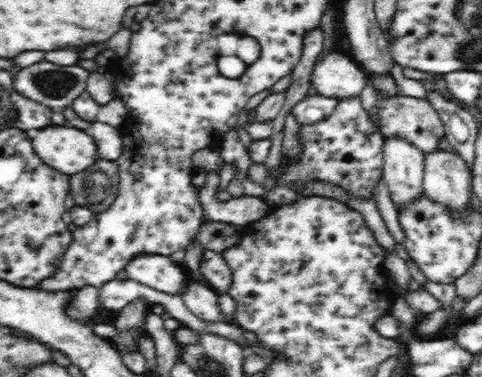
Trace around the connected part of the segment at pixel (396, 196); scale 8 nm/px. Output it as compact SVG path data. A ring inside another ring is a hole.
M400 136L385 138L383 180L398 211L423 193L425 154Z

